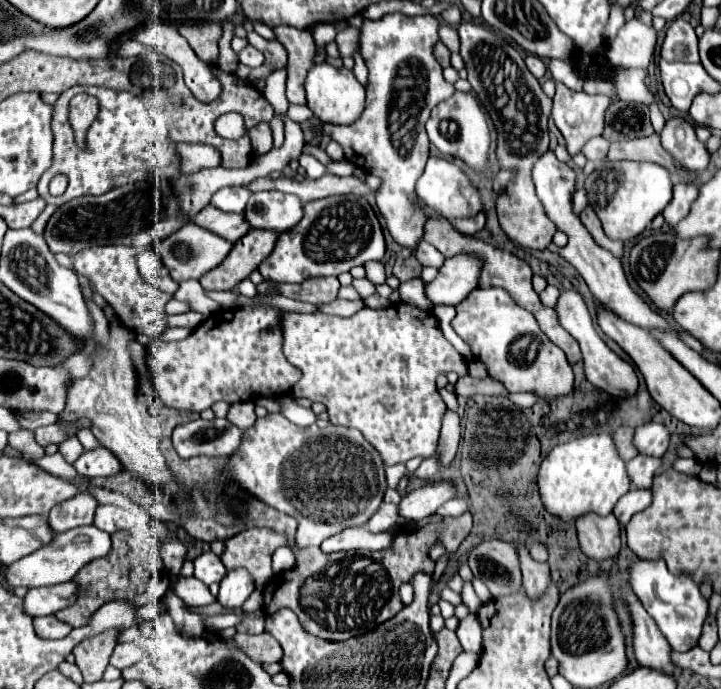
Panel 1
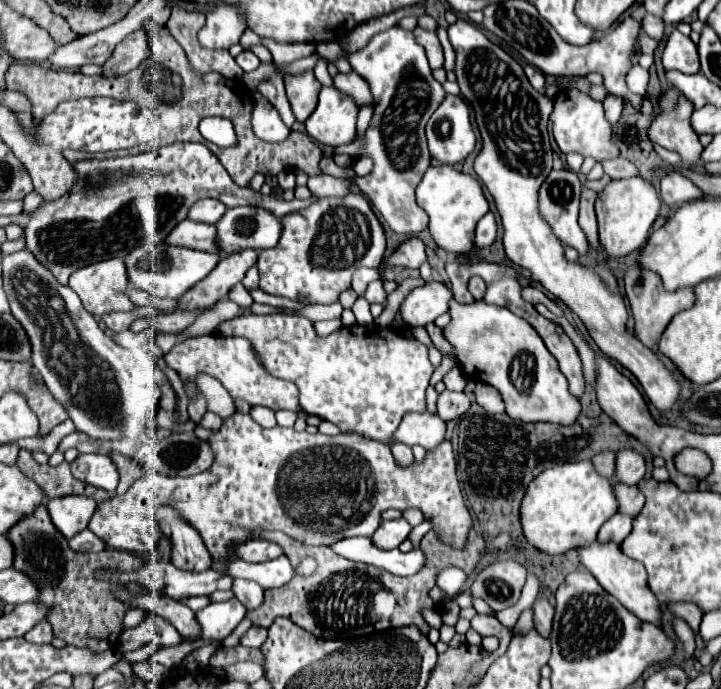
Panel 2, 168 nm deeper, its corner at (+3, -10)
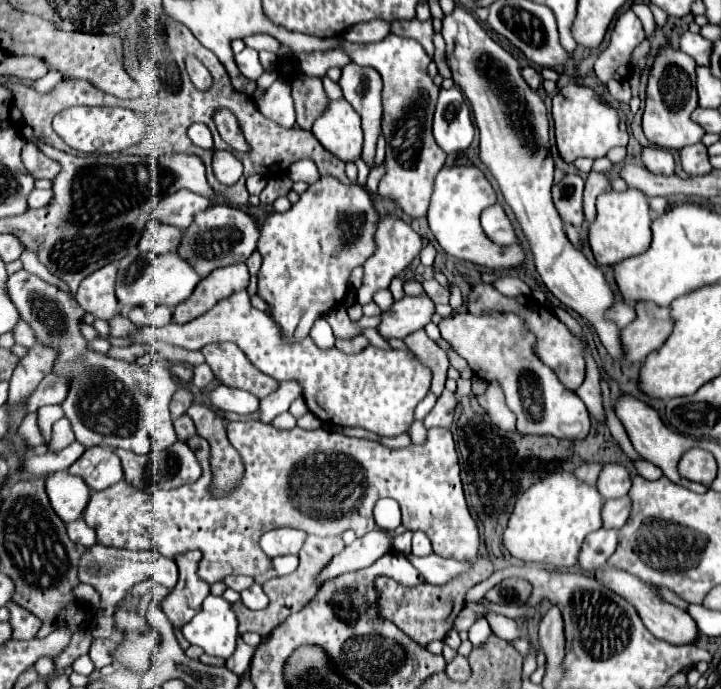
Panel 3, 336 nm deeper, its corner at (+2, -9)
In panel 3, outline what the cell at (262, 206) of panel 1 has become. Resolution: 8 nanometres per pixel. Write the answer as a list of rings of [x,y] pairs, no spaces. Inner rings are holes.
[[[215,204],[211,206],[211,210],[201,210],[199,214],[195,214],[195,222],[191,222],[187,230],[183,230],[177,254],[181,254],[181,258],[189,262],[201,278],[207,278],[217,268],[245,262],[255,250],[257,240],[259,228],[249,214],[229,204]]]

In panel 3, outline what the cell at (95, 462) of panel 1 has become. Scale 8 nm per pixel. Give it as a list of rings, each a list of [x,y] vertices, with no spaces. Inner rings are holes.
[[[87,448],[79,460],[69,468],[85,480],[91,490],[103,490],[117,484],[123,478],[121,462],[111,448]]]

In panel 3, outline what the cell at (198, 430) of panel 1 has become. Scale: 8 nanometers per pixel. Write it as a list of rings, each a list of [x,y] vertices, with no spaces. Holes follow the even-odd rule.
[[[177,442],[169,450],[149,454],[145,458],[137,456],[129,450],[115,450],[115,454],[121,458],[123,472],[125,472],[125,482],[131,484],[133,488],[139,488],[139,490],[143,490],[143,488],[151,490],[155,486],[159,490],[171,490],[171,488],[179,488],[183,484],[191,484],[201,476],[201,466],[199,466],[195,454],[189,450],[189,446],[185,442]]]

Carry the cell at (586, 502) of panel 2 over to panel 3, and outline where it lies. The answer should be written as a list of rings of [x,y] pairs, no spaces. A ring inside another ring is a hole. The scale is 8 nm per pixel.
[[[555,472],[535,486],[531,486],[515,504],[507,528],[503,532],[503,546],[507,552],[523,562],[545,562],[555,568],[571,568],[577,564],[579,548],[589,532],[595,532],[601,528],[601,506],[603,498],[599,496],[595,486],[587,486],[585,482],[577,480],[571,472]]]

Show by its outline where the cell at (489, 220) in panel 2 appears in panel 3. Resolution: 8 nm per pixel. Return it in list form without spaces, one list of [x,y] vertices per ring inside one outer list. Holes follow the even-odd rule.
[[[493,204],[493,206],[483,210],[483,214],[481,214],[481,226],[483,226],[485,234],[495,244],[515,244],[517,242],[515,228],[513,228],[513,224],[511,224],[511,220],[505,214],[501,204]]]

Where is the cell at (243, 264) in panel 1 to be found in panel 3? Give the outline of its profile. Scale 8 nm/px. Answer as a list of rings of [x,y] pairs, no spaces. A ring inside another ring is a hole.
[[[245,264],[217,268],[199,282],[199,286],[193,290],[191,298],[187,298],[187,302],[181,302],[175,308],[173,320],[177,324],[191,322],[191,320],[199,318],[201,314],[205,314],[207,310],[211,310],[219,300],[223,300],[239,290],[245,290],[247,284],[249,284],[249,272],[247,272]]]

